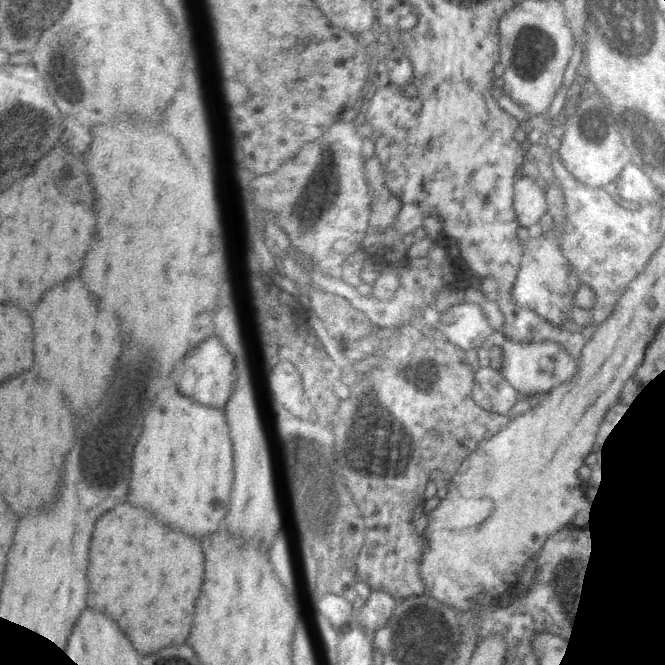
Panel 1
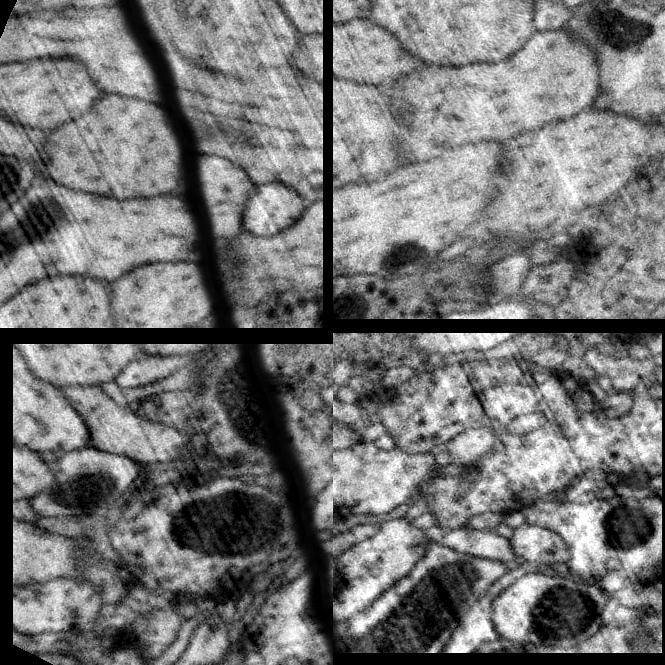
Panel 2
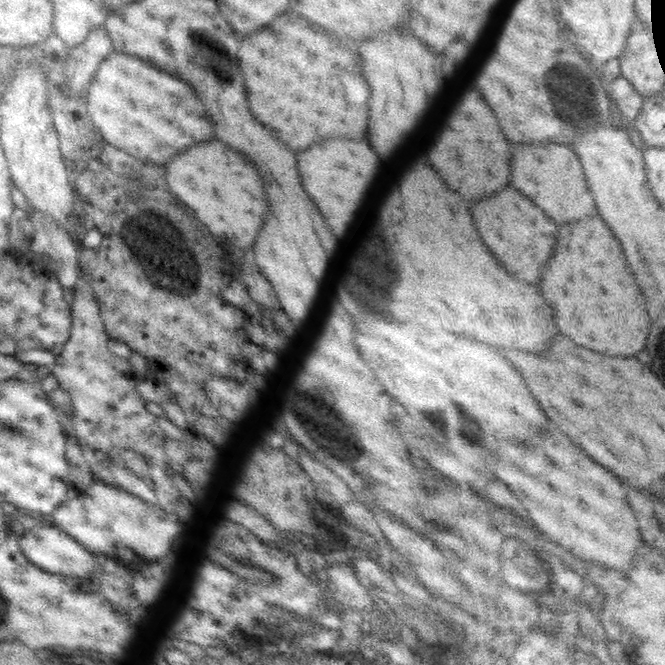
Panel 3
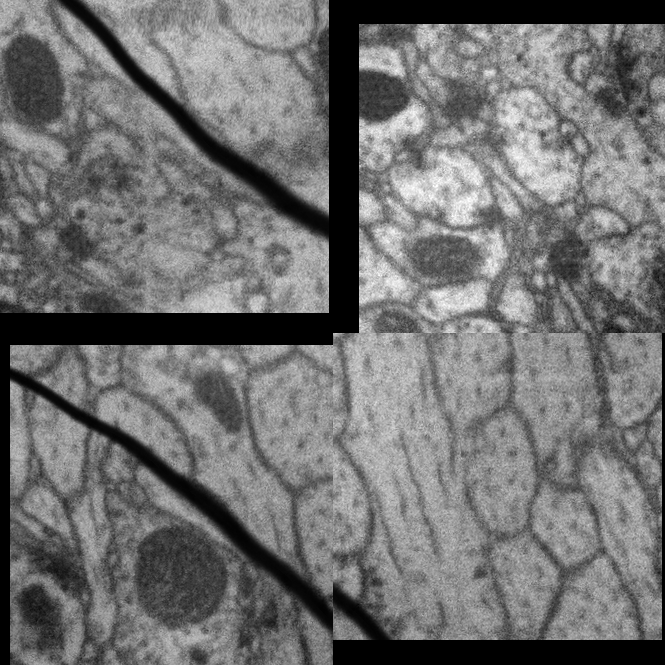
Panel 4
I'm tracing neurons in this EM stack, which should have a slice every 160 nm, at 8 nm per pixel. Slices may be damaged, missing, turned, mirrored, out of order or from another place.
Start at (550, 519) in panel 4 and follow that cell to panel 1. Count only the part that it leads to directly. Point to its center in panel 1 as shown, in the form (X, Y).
(0, 346)

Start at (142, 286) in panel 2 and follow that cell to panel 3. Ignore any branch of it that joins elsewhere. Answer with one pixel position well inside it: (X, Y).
(223, 192)

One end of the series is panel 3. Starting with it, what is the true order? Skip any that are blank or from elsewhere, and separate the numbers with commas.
3, 4, 2, 1

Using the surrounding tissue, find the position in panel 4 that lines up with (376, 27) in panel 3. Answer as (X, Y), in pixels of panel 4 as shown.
(367, 343)

